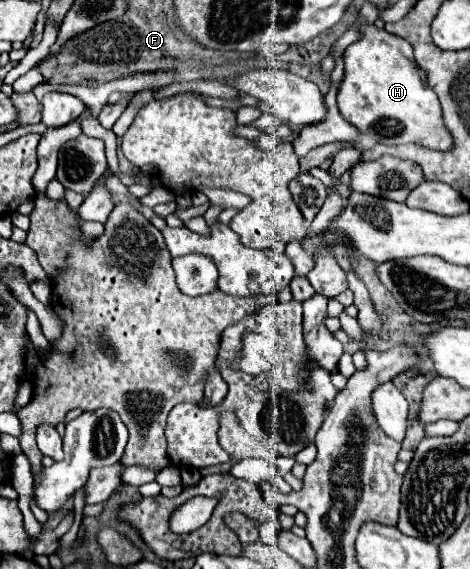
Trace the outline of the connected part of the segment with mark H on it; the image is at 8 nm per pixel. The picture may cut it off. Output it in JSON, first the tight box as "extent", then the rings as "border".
{"extent":[338,21,452,149],"border":[[[362,21],[358,31],[360,39],[344,51],[344,81],[338,91],[338,109],[342,117],[348,123],[352,123],[360,133],[376,135],[380,137],[380,143],[386,145],[422,141],[426,143],[426,147],[432,149],[450,149],[452,137],[442,123],[438,97],[430,87],[427,87],[427,75],[416,65],[412,57],[412,45],[406,39],[392,35],[386,29],[378,29],[374,23],[368,21]]]}

